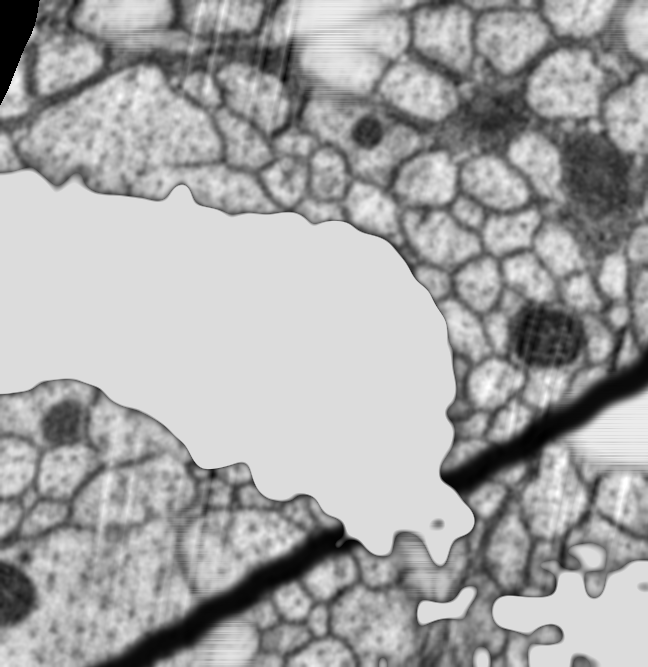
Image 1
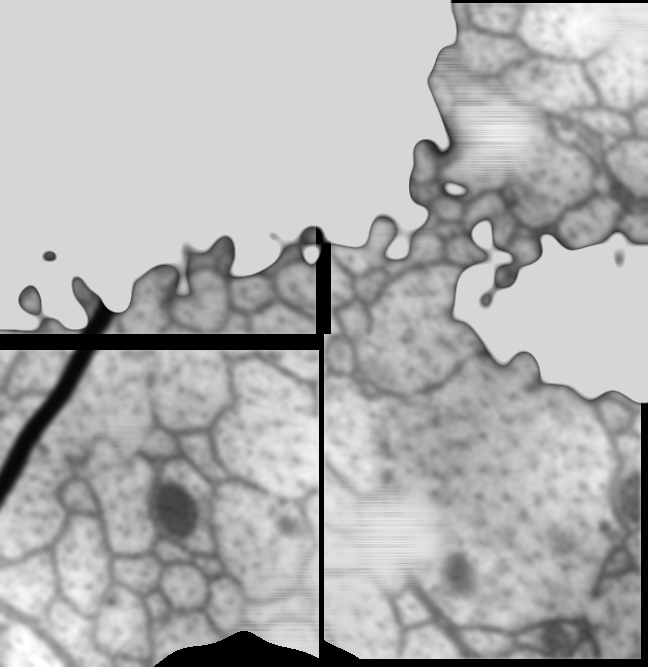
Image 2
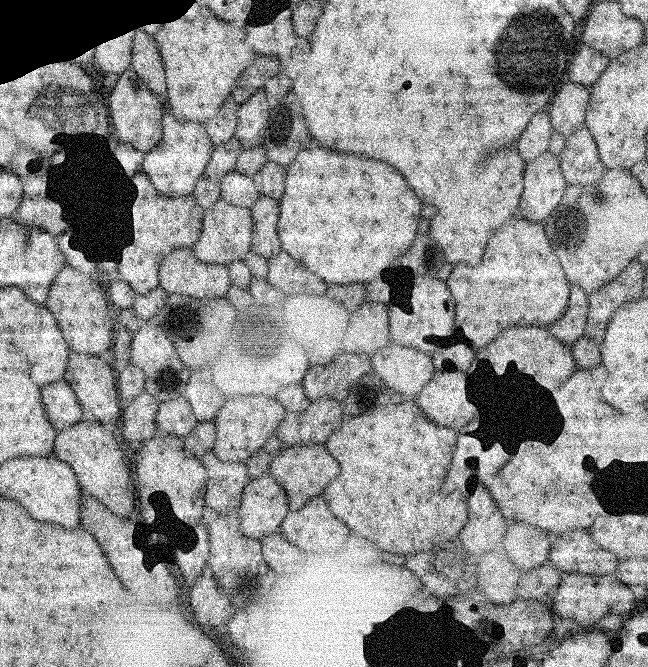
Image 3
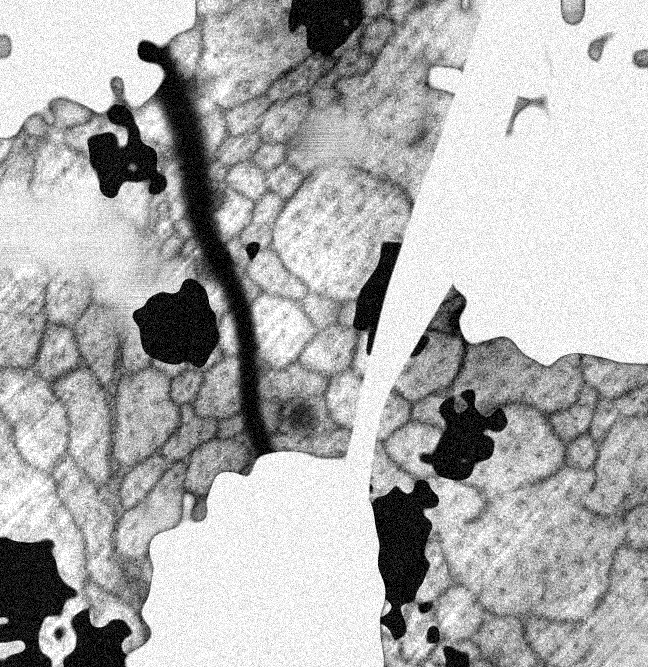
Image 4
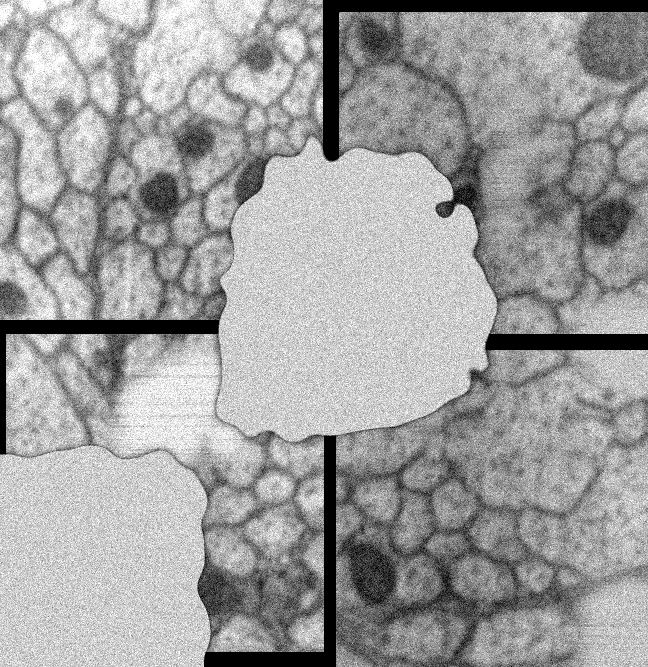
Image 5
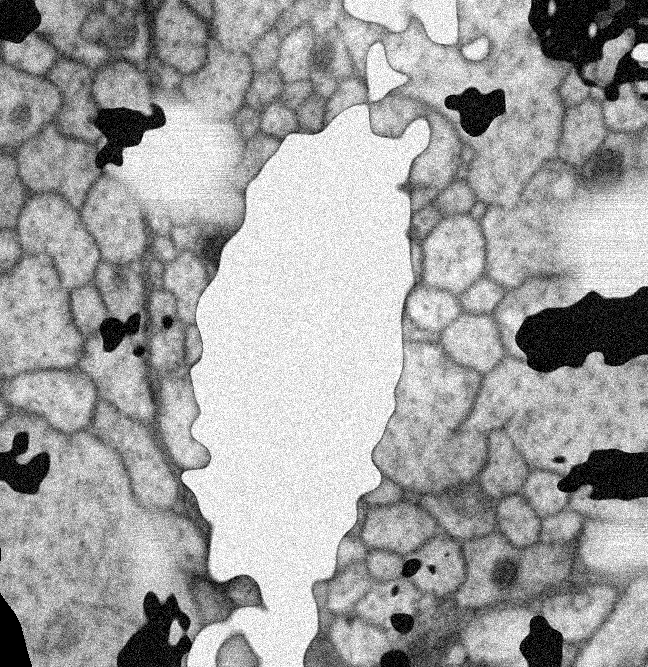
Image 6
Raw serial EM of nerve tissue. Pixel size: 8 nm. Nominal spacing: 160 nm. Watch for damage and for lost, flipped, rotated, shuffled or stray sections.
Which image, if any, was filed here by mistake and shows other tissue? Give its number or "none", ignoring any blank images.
none

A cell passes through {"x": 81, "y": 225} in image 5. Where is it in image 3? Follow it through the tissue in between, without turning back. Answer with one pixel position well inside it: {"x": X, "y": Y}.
{"x": 93, "y": 381}

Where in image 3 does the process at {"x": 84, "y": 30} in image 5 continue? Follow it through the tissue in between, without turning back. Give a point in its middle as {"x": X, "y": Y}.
{"x": 41, "y": 208}

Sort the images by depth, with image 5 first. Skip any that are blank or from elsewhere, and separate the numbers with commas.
5, 4, 3, 6, 1, 2

